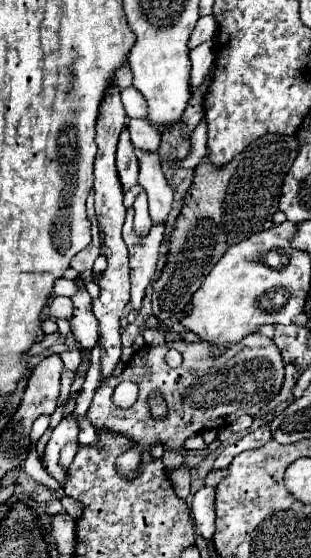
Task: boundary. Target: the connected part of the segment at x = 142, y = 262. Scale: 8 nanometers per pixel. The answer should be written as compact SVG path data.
M129 208L126 210L122 237L130 252L130 282L132 282L130 304L132 304L132 310L128 314L128 322L134 322L142 308L144 290L152 282L152 276L156 272L158 250L160 250L160 242L164 238L164 224L154 226L150 230L148 238L144 238L144 242L140 242L140 238L134 236L133 209Z

